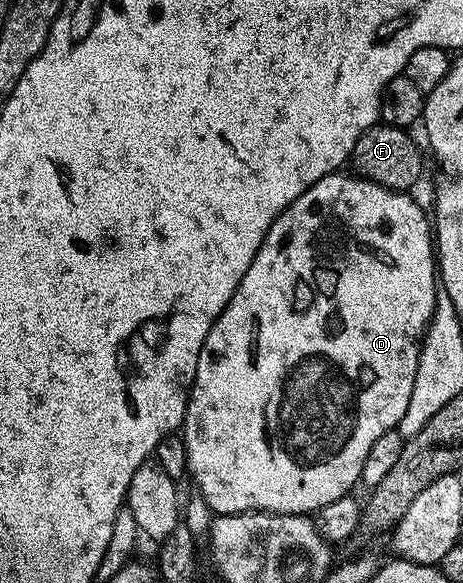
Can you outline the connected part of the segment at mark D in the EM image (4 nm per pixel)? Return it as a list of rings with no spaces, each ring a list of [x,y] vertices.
[[[333,173],[322,177],[314,185],[310,185],[310,189],[306,189],[306,193],[302,193],[302,197],[294,200],[276,218],[274,225],[270,225],[270,229],[266,233],[254,261],[250,261],[250,269],[246,269],[246,277],[242,277],[234,297],[230,297],[230,301],[218,317],[218,321],[214,321],[210,333],[206,333],[202,353],[198,353],[198,369],[192,382],[192,390],[188,392],[188,408],[184,414],[182,438],[188,454],[188,475],[190,479],[196,482],[195,490],[205,499],[210,511],[216,515],[240,515],[243,511],[270,511],[274,515],[308,515],[322,510],[326,505],[330,505],[330,501],[338,501],[343,495],[347,495],[353,490],[352,486],[357,486],[360,483],[362,465],[366,465],[366,457],[370,454],[370,448],[374,446],[374,441],[378,441],[378,437],[382,437],[382,433],[397,430],[402,421],[402,413],[406,413],[406,405],[410,405],[410,392],[414,390],[414,377],[418,373],[420,344],[425,331],[428,330],[428,323],[432,320],[438,294],[438,259],[434,254],[434,227],[429,216],[427,219],[424,216],[423,209],[411,199],[413,197],[411,194],[403,191],[391,191],[382,185],[372,183],[369,179],[359,178],[352,173],[344,174]]]

